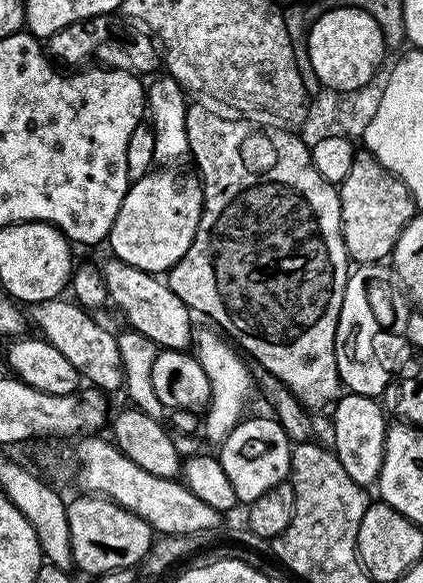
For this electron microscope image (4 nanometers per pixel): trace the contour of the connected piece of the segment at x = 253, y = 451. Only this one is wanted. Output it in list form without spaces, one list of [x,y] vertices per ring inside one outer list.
[[[270,415],[249,416],[240,419],[239,425],[217,448],[221,470],[225,470],[233,485],[235,499],[243,506],[252,504],[254,500],[261,498],[261,494],[265,494],[265,490],[273,490],[273,486],[284,483],[290,477],[293,447],[293,441],[285,434],[278,420]]]

